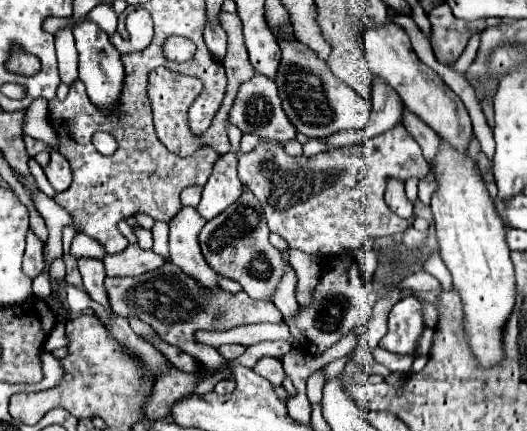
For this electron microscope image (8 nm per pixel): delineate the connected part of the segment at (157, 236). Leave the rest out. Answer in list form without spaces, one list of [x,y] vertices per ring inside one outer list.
[[[156,221],[154,227],[152,227],[152,235],[154,235],[152,251],[162,255],[162,257],[166,257],[166,261],[168,261],[168,229],[166,229],[166,223]]]

